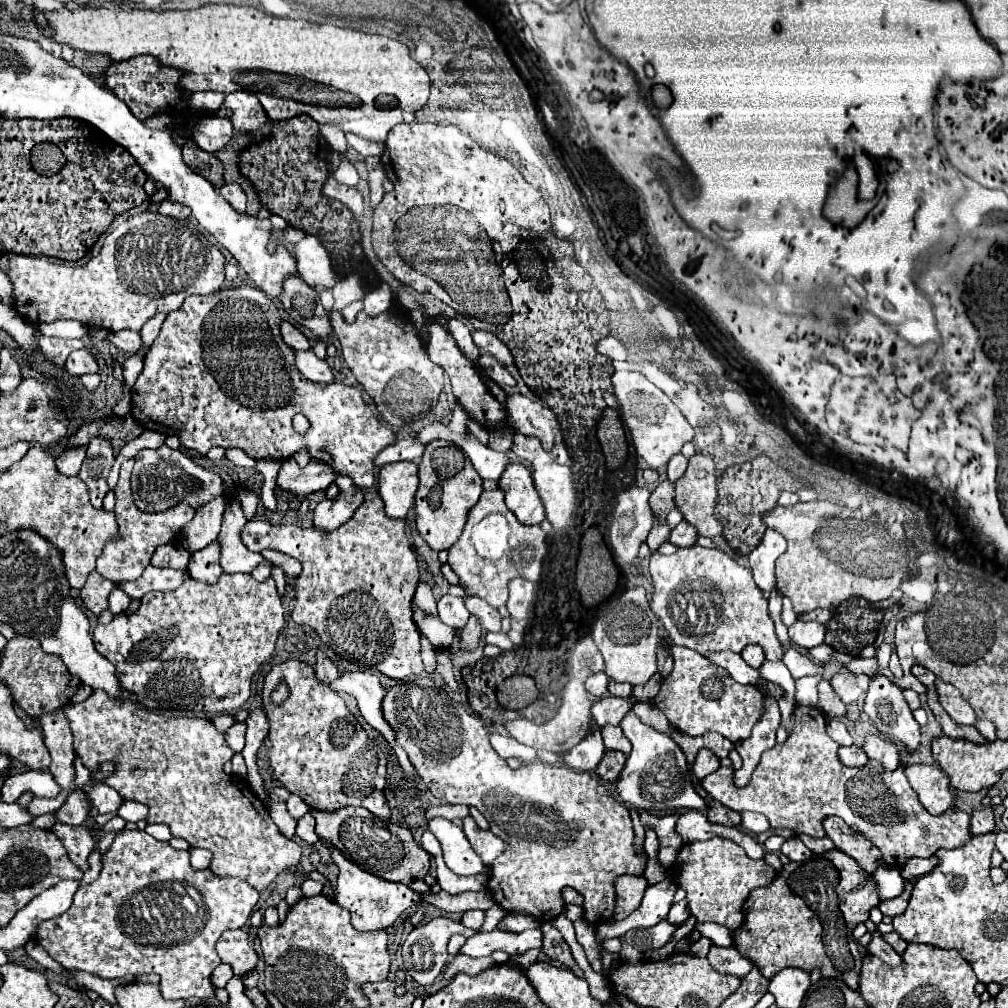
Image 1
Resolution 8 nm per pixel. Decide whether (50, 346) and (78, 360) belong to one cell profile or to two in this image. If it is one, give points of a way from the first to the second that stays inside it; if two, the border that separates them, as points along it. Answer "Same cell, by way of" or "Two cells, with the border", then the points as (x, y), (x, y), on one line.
Two cells, with the border (65, 368), (68, 355), (70, 355), (72, 351), (80, 350), (87, 346)

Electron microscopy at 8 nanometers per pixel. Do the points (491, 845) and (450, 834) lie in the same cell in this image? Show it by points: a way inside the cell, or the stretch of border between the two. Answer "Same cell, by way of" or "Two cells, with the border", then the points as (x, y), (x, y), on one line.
Two cells, with the border (463, 828), (470, 845), (472, 845), (474, 851), (478, 853), (487, 866)

